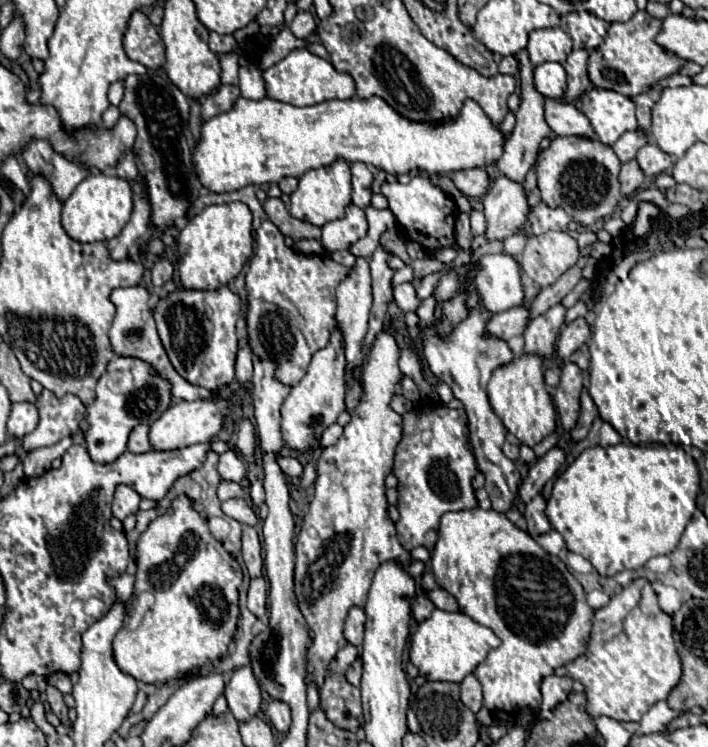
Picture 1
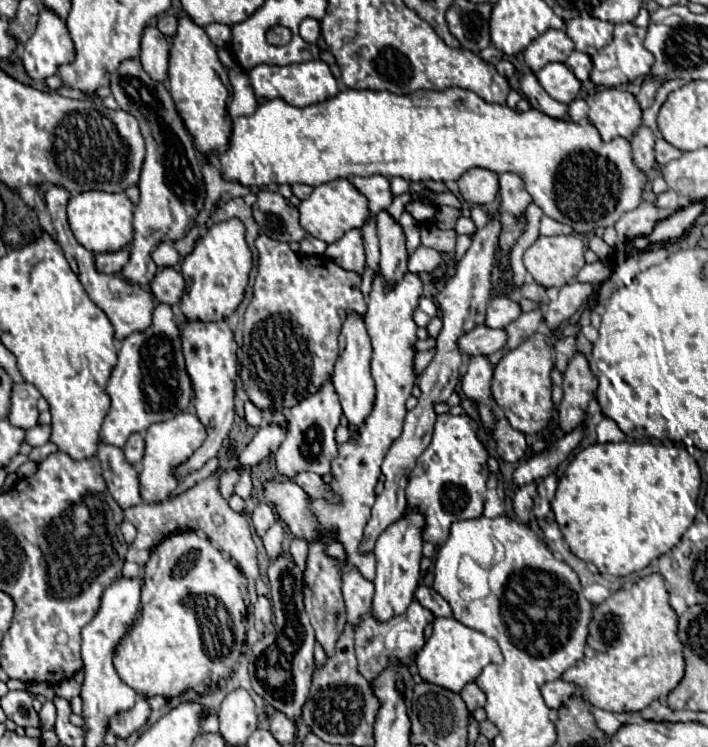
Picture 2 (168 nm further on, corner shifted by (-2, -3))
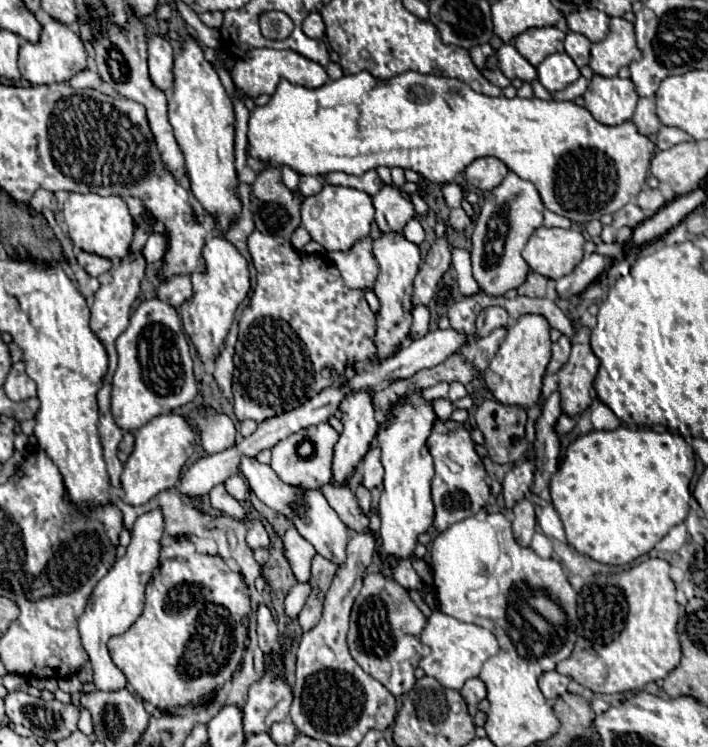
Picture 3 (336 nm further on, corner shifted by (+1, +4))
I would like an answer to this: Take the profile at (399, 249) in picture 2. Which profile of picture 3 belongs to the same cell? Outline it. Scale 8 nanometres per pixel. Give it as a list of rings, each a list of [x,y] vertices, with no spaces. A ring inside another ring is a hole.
[[[383,186],[383,190],[373,196],[373,206],[379,232],[401,232],[403,236],[405,224],[415,216],[413,204],[391,186]]]

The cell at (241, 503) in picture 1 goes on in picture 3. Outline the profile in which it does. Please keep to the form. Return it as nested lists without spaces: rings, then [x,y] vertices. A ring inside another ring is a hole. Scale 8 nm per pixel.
[[[231,476],[229,480],[225,480],[225,488],[227,488],[227,492],[235,498],[235,500],[245,500],[247,498],[247,494],[249,494],[249,486],[247,486],[247,482],[243,480],[243,476]]]

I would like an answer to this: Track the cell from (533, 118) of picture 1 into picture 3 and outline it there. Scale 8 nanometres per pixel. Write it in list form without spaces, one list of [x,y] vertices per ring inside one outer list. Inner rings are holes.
[[[509,172],[505,180],[489,192],[485,204],[475,222],[473,230],[473,250],[471,250],[471,264],[473,276],[477,284],[491,296],[505,294],[511,288],[517,288],[525,282],[527,276],[527,262],[521,258],[521,250],[525,248],[529,236],[535,228],[543,224],[543,202],[535,186],[515,172]]]

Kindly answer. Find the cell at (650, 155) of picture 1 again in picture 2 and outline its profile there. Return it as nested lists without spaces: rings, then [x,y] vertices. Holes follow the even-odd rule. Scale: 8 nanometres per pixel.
[[[658,137],[658,141],[656,141],[656,161],[658,161],[660,165],[666,165],[668,161],[678,159],[680,155],[682,155],[680,149],[676,149],[674,145],[670,145],[668,141],[664,141],[662,137]]]

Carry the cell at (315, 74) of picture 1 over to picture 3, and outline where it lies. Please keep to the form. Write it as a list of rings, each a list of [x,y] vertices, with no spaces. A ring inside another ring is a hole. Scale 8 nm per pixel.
[[[257,48],[247,52],[243,58],[237,60],[235,68],[231,70],[231,78],[235,82],[235,86],[245,92],[249,98],[257,98],[261,94],[273,94],[275,86],[279,84],[281,78],[289,80],[291,84],[299,84],[305,88],[319,88],[323,86],[329,76],[325,72],[325,68],[293,50],[271,50],[271,48]]]

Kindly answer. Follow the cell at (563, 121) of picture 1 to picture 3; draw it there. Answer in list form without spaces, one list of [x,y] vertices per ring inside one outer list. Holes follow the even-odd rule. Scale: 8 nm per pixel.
[[[503,44],[499,50],[497,50],[497,58],[499,58],[499,68],[501,72],[509,78],[509,80],[515,80],[519,78],[521,82],[533,82],[537,80],[537,70],[535,66],[531,66],[517,50],[515,46],[511,44]]]

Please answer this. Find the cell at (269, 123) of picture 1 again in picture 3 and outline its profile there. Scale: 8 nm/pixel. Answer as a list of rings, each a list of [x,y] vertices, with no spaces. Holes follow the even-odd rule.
[[[359,72],[353,76],[343,76],[339,80],[329,80],[327,84],[323,84],[321,88],[303,88],[303,86],[293,86],[287,80],[281,80],[275,94],[271,96],[271,100],[265,106],[255,106],[255,110],[251,110],[249,114],[249,154],[257,160],[265,160],[267,166],[289,166],[291,170],[295,170],[297,174],[309,174],[309,176],[325,176],[331,172],[345,172],[345,174],[355,174],[361,176],[367,170],[377,170],[379,166],[387,166],[387,168],[403,168],[403,170],[413,170],[417,174],[421,174],[425,180],[429,182],[439,182],[439,184],[449,184],[455,180],[457,174],[461,174],[465,170],[465,166],[469,166],[473,160],[477,158],[485,158],[485,156],[495,156],[501,162],[505,162],[505,166],[515,172],[519,178],[533,182],[533,186],[537,188],[543,206],[559,216],[569,218],[573,224],[587,224],[593,218],[601,218],[603,214],[615,214],[617,210],[621,210],[625,204],[635,202],[637,194],[641,192],[647,172],[649,172],[649,164],[651,164],[651,156],[653,156],[653,142],[647,136],[641,136],[635,128],[633,122],[623,122],[619,126],[605,126],[599,124],[591,112],[587,108],[577,106],[575,102],[555,102],[555,100],[541,100],[541,98],[505,98],[505,96],[485,96],[475,92],[469,84],[457,80],[457,78],[445,78],[445,76],[423,76],[417,72],[405,72],[399,76],[393,76],[389,80],[379,80],[373,78],[369,72]]]

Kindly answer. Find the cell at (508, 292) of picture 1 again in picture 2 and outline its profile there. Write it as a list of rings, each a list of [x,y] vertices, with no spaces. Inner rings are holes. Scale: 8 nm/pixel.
[[[494,295],[492,301],[488,303],[486,309],[486,327],[492,329],[504,329],[508,323],[512,323],[516,317],[520,317],[520,305],[514,303],[510,297],[504,295]]]

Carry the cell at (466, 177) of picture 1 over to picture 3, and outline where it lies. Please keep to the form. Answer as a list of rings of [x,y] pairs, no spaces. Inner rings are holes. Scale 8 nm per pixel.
[[[477,158],[465,168],[465,180],[477,190],[493,190],[507,176],[509,168],[497,158]]]

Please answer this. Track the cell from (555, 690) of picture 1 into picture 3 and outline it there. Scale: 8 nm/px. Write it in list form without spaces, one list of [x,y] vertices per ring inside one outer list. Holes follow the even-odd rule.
[[[545,672],[539,678],[539,688],[545,694],[545,698],[549,698],[549,700],[555,700],[567,688],[567,684],[569,684],[569,678],[561,676],[557,672]]]

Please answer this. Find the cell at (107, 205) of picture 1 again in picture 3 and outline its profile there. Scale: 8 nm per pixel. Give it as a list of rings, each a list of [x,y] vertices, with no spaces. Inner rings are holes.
[[[69,194],[63,204],[63,220],[69,226],[69,238],[85,252],[105,256],[109,260],[123,258],[133,240],[133,216],[121,196],[97,196],[97,194]]]

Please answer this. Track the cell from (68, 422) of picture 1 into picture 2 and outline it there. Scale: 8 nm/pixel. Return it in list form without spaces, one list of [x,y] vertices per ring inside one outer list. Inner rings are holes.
[[[36,425],[36,427],[26,431],[26,441],[32,447],[44,445],[44,443],[48,443],[48,435],[50,435],[50,425]]]

